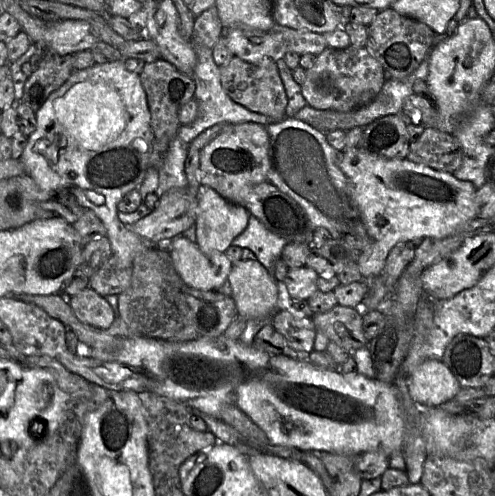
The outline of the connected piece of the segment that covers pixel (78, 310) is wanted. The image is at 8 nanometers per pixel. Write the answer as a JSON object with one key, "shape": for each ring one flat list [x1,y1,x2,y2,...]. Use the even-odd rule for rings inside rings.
{"shape":[[88,286,79,294,70,297,69,305,81,323,97,329,108,329,116,318,106,299]]}

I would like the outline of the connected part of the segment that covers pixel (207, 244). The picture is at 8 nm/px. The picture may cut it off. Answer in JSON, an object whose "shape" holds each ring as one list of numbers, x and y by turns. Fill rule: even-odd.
{"shape":[[200,186,195,222,196,244,204,254,223,252,248,225,250,213,207,186]]}

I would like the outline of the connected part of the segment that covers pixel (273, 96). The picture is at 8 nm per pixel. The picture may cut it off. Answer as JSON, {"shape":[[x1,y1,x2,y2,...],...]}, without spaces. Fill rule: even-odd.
{"shape":[[233,56,229,62,220,66,220,76,224,90,236,103,276,121,286,118,288,99,276,60,273,58,264,58,254,64]]}

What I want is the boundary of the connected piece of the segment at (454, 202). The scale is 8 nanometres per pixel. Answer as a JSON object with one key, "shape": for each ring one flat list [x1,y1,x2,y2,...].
{"shape":[[363,148,339,151,339,167,351,185,352,200,367,230,371,243,357,260,365,280,379,276,390,251,399,243,416,243,425,238,444,239,454,235,465,223,477,218,477,189,470,181,405,159,387,159]]}

